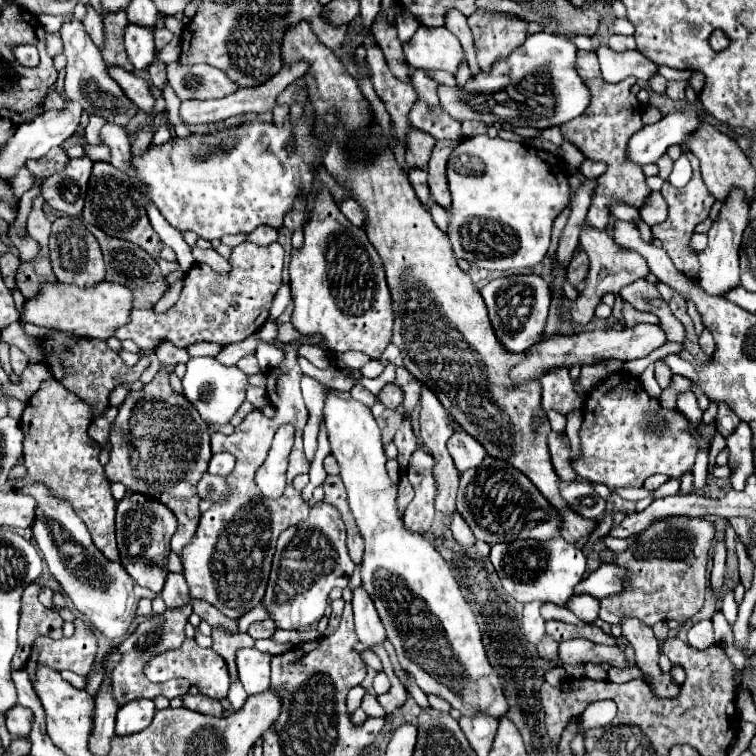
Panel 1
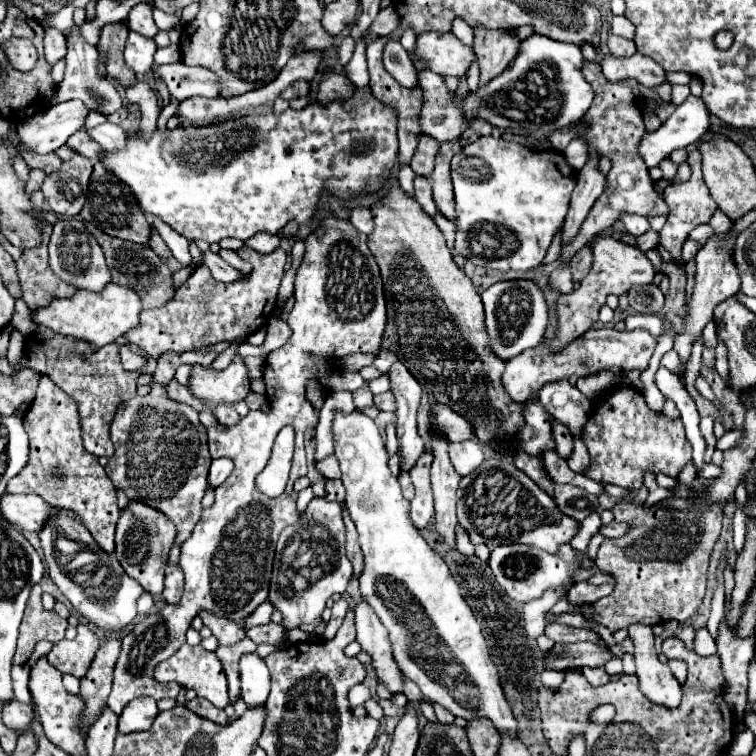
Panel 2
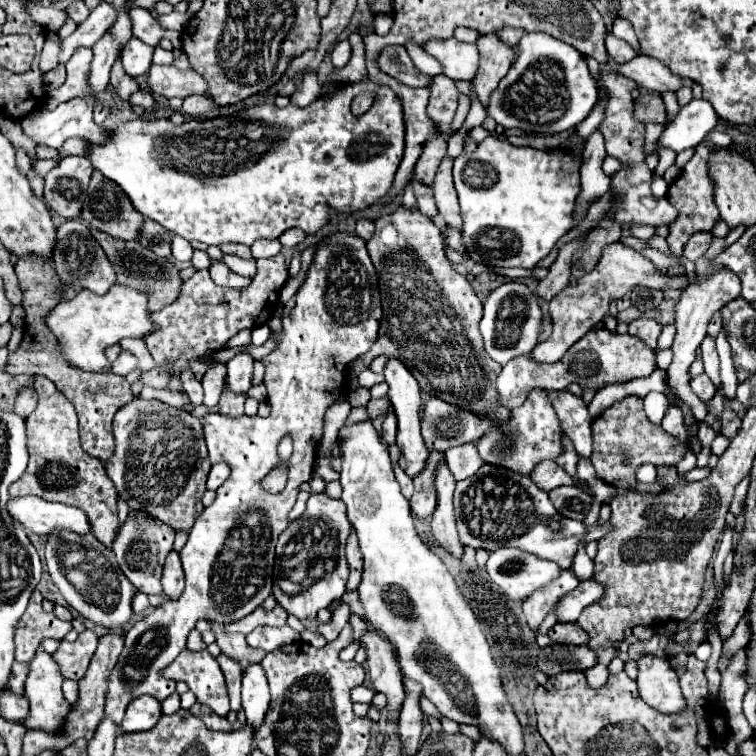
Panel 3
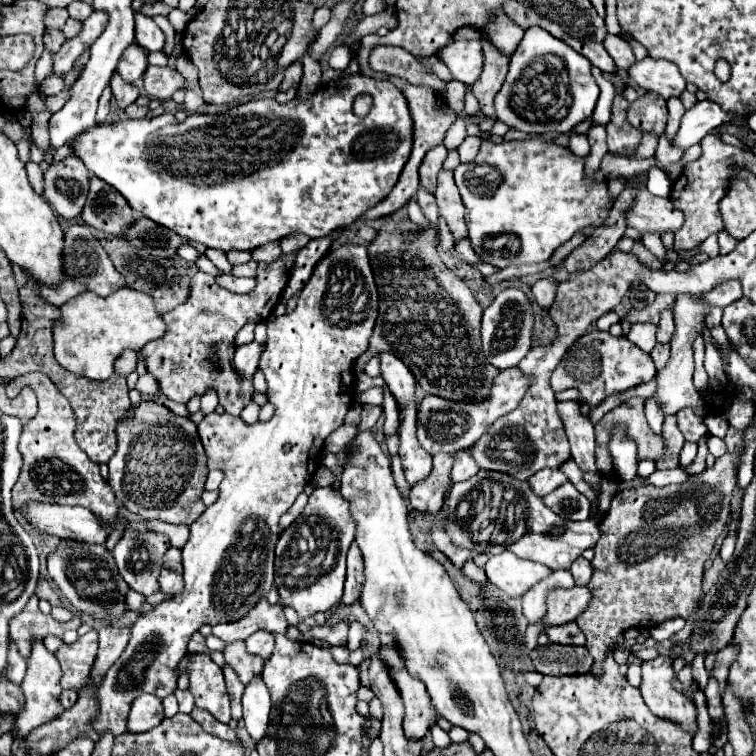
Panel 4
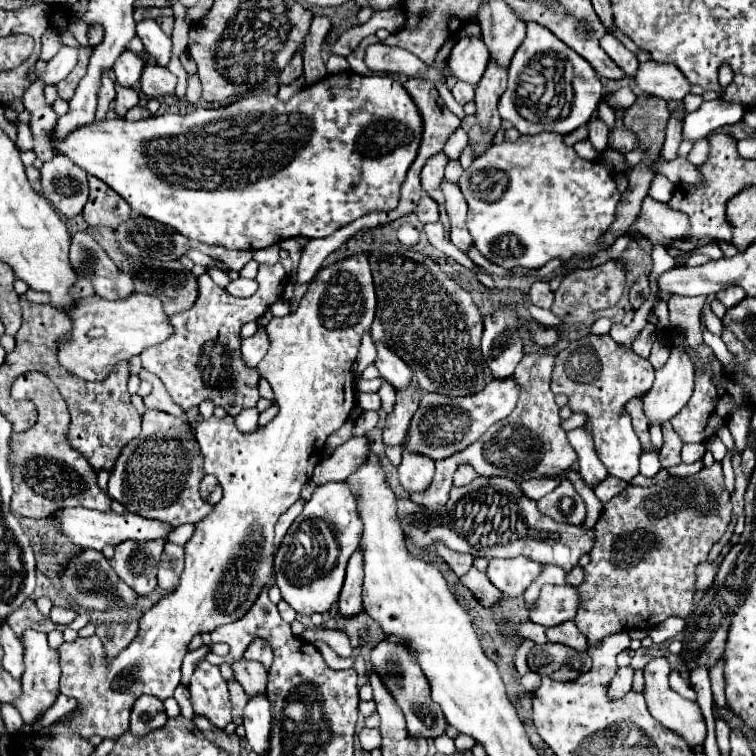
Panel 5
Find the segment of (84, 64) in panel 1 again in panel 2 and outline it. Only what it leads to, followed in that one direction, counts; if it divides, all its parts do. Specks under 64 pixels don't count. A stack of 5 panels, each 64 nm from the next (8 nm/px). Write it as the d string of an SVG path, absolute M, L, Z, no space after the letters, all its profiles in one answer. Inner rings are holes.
M78 26L72 28L72 34L66 36L68 40L68 54L66 54L66 76L62 80L62 84L56 90L56 96L52 98L54 104L64 102L64 100L74 100L80 98L90 110L100 110L102 114L110 114L110 100L120 100L120 94L116 90L116 86L112 86L110 78L96 78L96 58L98 58L98 50L94 46L88 46L88 42L84 42L84 38L78 36Z

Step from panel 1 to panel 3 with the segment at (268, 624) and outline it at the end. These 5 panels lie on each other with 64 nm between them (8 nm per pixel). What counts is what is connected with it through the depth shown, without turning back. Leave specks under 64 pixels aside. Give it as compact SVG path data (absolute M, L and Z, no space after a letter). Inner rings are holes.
M260 626L252 634L248 634L246 640L248 640L248 646L252 646L252 648L262 648L264 652L272 652L272 650L276 650L276 646L280 646L280 642L300 640L300 632L290 626L282 626L282 628Z

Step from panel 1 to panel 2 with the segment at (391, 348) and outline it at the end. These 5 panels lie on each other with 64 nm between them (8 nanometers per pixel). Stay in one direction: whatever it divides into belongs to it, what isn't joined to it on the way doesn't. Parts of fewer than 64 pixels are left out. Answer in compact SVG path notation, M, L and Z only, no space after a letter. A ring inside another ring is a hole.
M382 350L380 351L374 361L373 365L381 372L387 373L392 364L396 363L398 357L390 350Z

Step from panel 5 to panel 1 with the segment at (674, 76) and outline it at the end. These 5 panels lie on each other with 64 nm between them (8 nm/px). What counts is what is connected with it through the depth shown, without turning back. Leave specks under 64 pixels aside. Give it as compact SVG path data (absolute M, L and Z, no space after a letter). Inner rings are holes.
M600 46L598 48L598 60L600 60L602 76L606 82L620 82L628 76L634 76L638 80L648 82L658 72L658 66L652 64L638 50L616 54L608 46Z

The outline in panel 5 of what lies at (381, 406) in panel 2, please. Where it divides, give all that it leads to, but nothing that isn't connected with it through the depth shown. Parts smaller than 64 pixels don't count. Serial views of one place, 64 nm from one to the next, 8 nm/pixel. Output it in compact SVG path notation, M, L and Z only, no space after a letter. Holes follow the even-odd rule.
M364 412L364 414L356 420L352 436L364 436L366 432L370 432L370 430L376 426L376 422L378 422L378 412Z

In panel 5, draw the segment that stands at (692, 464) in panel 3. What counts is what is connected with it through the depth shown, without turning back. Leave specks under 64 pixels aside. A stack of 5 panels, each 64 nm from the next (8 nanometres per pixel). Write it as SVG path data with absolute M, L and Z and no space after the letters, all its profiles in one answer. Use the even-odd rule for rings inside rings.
M704 443L684 444L682 447L682 462L692 464L692 462L696 462L696 460L702 460L705 452L706 447Z

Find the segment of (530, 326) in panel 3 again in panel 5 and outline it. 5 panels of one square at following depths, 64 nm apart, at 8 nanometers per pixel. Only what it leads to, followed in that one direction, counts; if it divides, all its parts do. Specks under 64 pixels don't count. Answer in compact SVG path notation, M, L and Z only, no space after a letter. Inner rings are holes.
M506 306L494 316L484 318L482 354L494 380L510 378L524 356L516 322L514 306Z

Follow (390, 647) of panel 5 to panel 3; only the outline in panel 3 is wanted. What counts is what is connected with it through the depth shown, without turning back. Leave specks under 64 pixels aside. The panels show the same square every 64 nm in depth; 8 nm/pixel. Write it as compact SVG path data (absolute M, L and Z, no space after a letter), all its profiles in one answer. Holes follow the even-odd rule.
M406 676L402 680L404 680L406 700L404 700L404 708L400 712L398 726L400 726L400 736L402 736L402 744L404 744L406 752L416 754L418 742L422 736L422 724L424 724L424 712L420 708L420 700L422 700L424 692L418 682L412 682Z

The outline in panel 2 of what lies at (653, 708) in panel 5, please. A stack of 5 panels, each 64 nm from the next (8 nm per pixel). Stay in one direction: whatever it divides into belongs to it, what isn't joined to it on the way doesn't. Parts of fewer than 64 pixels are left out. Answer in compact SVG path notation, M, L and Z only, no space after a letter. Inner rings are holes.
M632 624L628 628L628 636L634 642L634 658L636 658L636 676L640 680L640 692L654 704L676 708L682 700L682 686L674 678L668 666L660 664L654 634L650 626Z

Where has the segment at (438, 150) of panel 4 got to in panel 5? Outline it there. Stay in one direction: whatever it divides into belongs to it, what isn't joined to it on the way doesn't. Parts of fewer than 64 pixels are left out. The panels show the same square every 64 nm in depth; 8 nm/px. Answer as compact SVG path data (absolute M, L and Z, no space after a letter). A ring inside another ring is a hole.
M440 152L436 156L432 156L428 160L428 164L424 166L422 170L422 188L428 192L428 196L432 200L438 202L440 216L439 221L442 222L444 226L445 237L449 239L450 237L450 224L448 216L446 216L446 208L444 208L444 194L440 190L440 182L444 178L444 168L448 164L448 158Z

